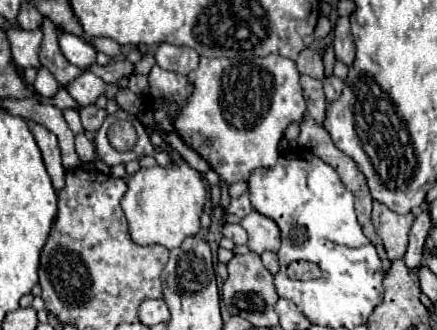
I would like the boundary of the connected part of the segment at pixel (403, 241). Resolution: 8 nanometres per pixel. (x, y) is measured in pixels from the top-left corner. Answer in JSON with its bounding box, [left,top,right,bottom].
[373,202,413,260]

